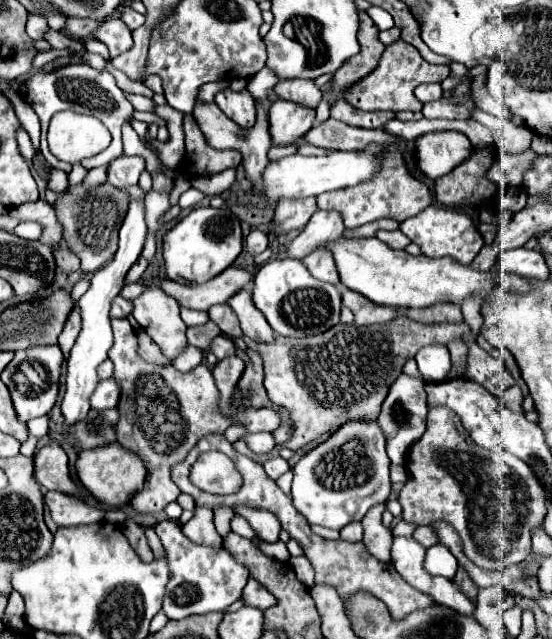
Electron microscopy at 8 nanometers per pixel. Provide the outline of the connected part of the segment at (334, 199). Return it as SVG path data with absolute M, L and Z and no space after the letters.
M396 153L394 161L388 159L388 163L376 173L376 177L372 177L372 181L360 183L354 189L330 191L318 197L318 209L338 211L348 229L356 229L360 225L366 225L378 219L394 219L402 223L404 219L414 217L418 211L424 211L428 205L432 205L432 193L424 181L416 179L410 173L402 153Z

